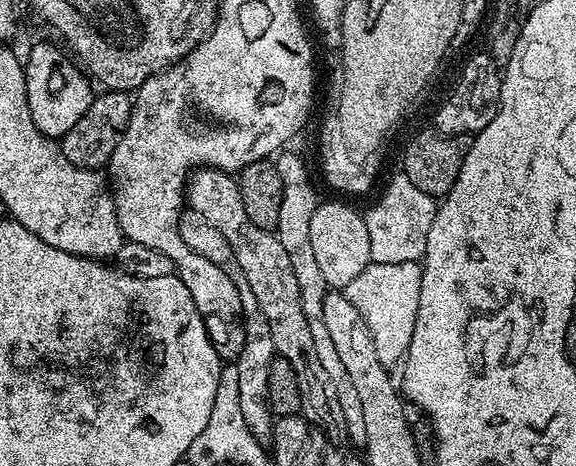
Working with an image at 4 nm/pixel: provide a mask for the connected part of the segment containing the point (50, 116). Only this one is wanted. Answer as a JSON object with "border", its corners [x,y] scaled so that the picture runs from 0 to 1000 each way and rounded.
{"border":[[[57,88],[52,120],[38,137],[45,163],[45,215],[52,223],[52,249],[66,283],[92,300],[109,296],[115,283],[122,283],[122,275],[128,275],[128,266],[135,266],[135,258],[142,258],[142,240],[156,232],[163,208],[161,178],[155,161],[106,107],[97,107],[87,90]]]}

